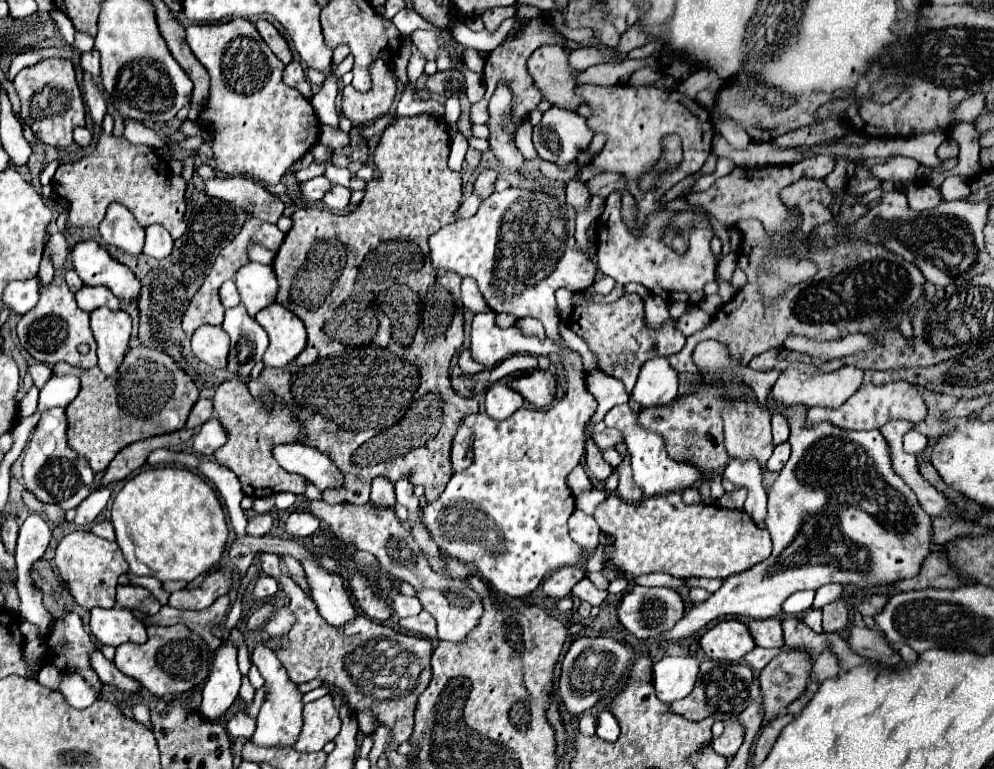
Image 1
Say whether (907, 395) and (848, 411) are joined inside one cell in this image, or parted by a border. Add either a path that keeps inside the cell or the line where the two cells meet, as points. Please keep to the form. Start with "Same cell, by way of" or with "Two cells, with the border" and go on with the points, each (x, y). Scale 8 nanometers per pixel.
Same cell, by way of (875, 397), (863, 412)

